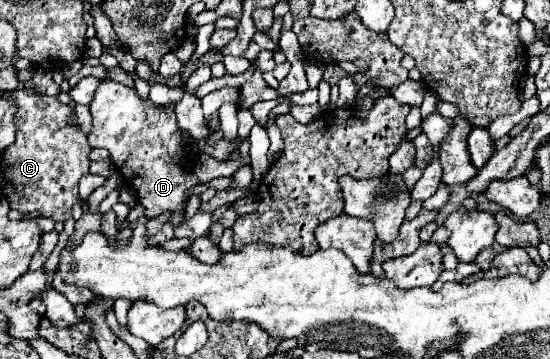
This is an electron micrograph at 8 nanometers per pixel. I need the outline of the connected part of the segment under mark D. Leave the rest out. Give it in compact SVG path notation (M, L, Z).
M104 79L96 89L94 101L90 103L90 113L90 147L104 147L110 151L112 163L120 171L124 183L138 197L138 203L144 207L144 215L148 219L154 219L170 211L168 223L172 227L184 223L186 203L190 199L188 191L200 185L200 179L196 177L192 167L184 165L184 159L192 153L192 145L180 135L174 105L154 105L152 101L144 101L136 93L136 89Z

